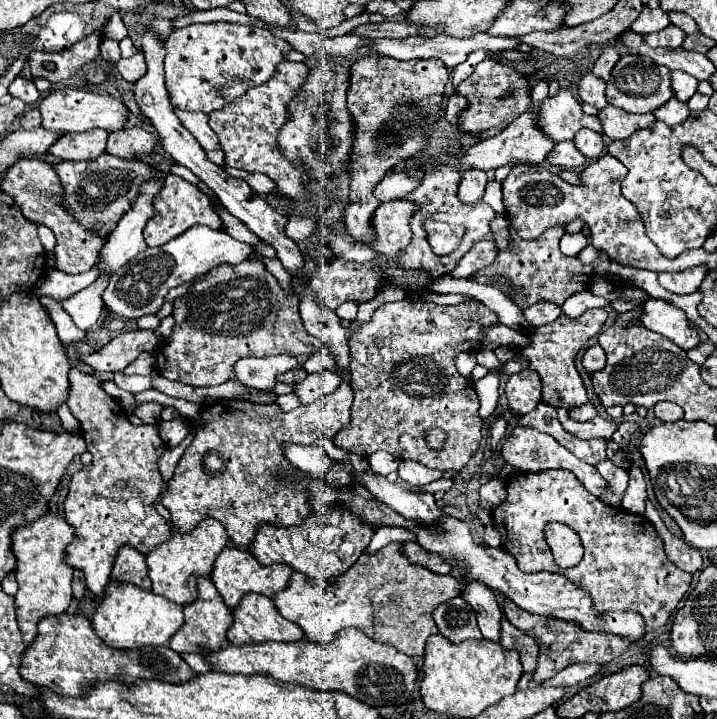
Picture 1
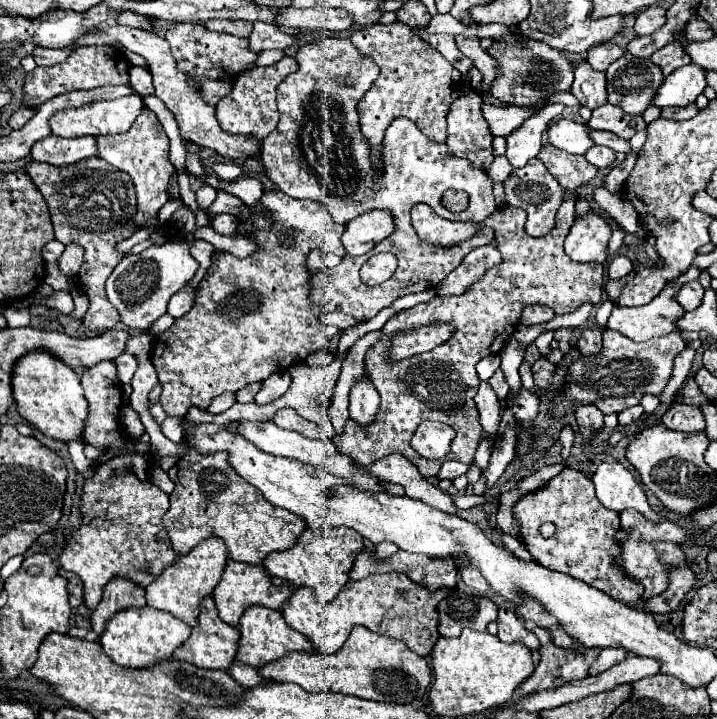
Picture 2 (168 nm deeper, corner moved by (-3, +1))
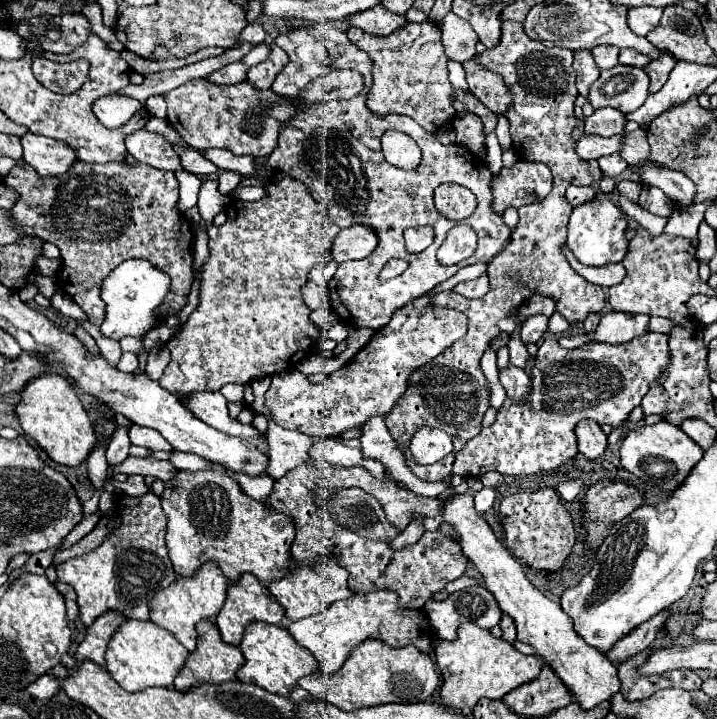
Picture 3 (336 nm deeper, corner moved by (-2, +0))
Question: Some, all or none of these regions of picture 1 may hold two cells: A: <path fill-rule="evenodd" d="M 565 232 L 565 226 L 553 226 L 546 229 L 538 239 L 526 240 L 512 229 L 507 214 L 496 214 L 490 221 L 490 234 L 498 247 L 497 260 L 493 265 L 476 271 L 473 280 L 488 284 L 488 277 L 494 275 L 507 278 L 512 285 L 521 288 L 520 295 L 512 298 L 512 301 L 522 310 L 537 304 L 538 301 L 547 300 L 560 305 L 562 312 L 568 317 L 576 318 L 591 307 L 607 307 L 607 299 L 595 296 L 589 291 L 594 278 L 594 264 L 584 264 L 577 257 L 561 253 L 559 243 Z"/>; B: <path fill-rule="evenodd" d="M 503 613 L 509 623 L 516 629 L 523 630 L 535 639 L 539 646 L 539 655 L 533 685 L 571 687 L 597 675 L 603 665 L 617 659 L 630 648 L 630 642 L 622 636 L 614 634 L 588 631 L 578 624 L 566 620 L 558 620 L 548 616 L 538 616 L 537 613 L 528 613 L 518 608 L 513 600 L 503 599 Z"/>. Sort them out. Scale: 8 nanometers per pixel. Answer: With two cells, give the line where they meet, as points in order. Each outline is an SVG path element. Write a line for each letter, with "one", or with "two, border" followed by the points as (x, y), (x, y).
A: two, border (588, 289), (584, 288), (573, 292), (560, 306)
B: two, border (602, 665), (587, 662), (569, 664), (538, 684)

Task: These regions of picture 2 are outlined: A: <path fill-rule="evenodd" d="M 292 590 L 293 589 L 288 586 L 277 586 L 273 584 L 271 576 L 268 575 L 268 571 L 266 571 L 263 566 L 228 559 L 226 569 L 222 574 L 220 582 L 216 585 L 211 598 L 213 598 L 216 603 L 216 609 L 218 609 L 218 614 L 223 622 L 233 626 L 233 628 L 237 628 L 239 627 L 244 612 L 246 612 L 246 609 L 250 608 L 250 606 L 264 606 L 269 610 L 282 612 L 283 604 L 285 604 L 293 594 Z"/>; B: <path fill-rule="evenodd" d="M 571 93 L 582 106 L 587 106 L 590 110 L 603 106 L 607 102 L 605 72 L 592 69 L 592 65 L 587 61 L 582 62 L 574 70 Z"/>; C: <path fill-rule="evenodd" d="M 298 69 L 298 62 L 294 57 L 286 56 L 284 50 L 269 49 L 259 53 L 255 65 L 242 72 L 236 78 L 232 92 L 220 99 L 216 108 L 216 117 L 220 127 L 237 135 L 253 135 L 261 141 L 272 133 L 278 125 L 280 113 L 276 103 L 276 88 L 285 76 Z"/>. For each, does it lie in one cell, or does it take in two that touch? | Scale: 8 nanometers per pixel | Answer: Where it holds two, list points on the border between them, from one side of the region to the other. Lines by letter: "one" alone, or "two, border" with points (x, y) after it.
A: one
B: one
C: two, border (285, 55), (272, 65), (254, 66)

